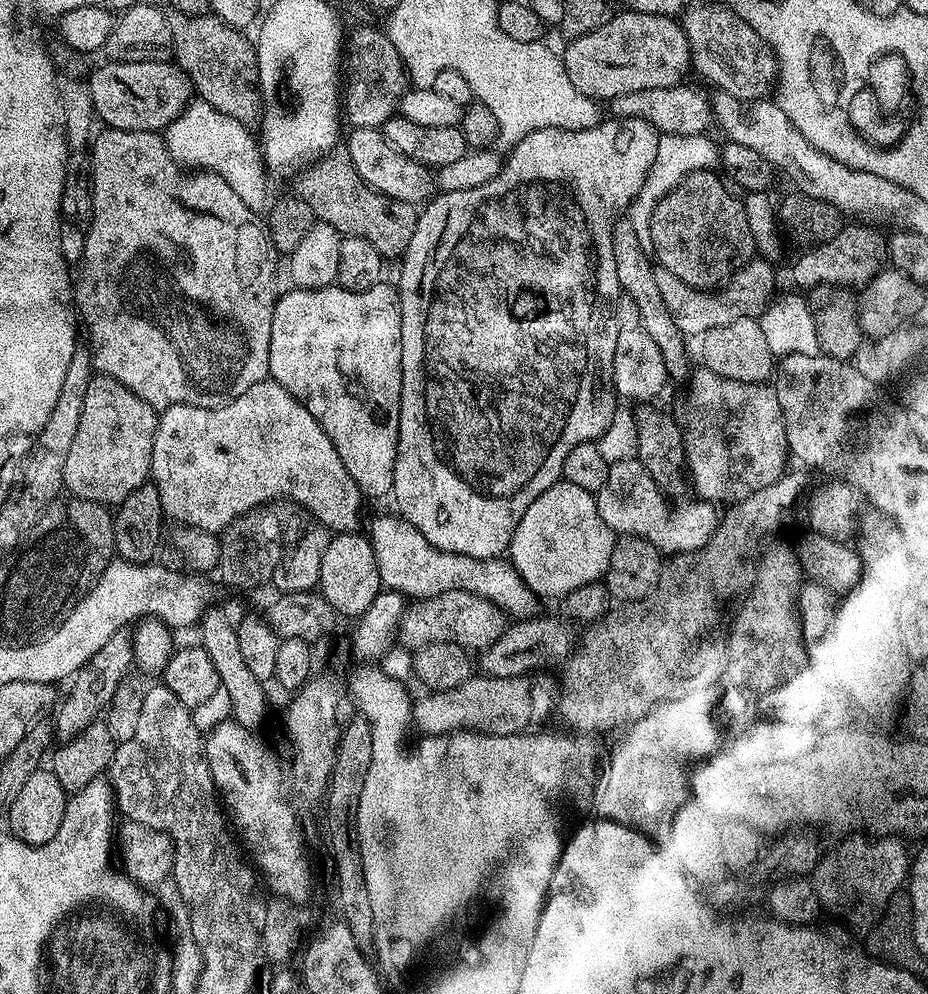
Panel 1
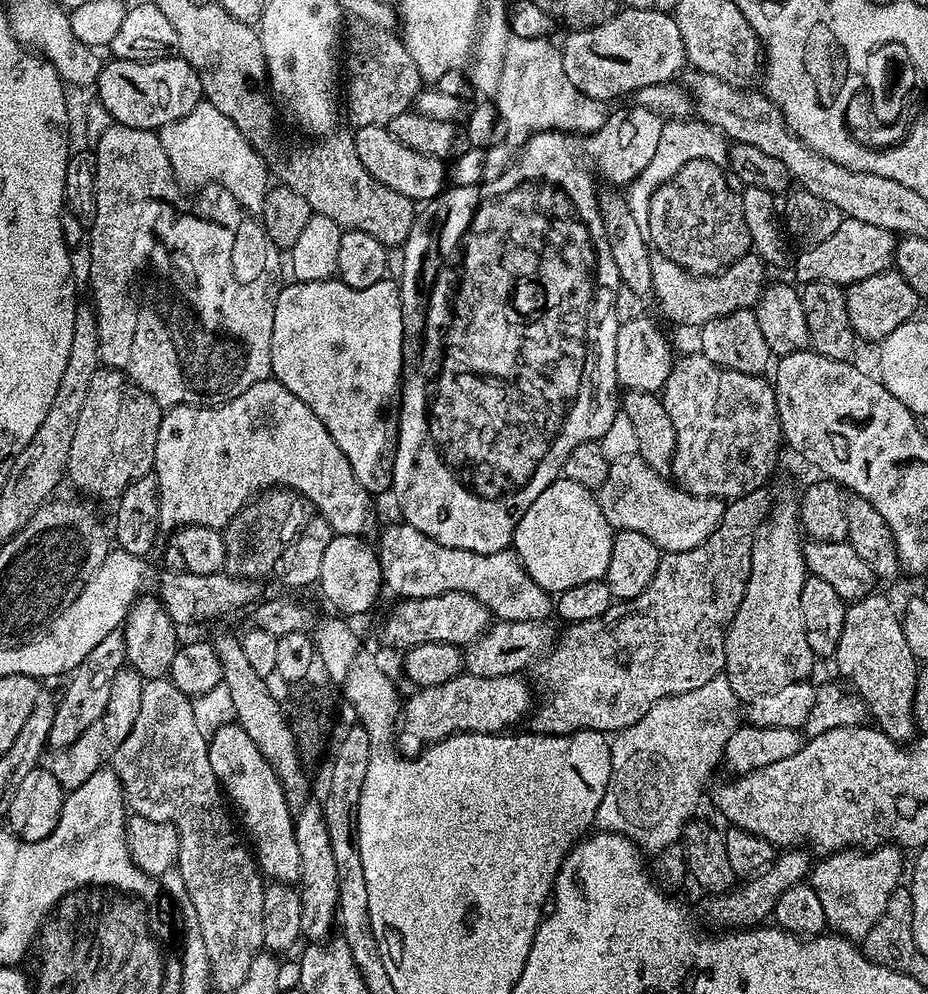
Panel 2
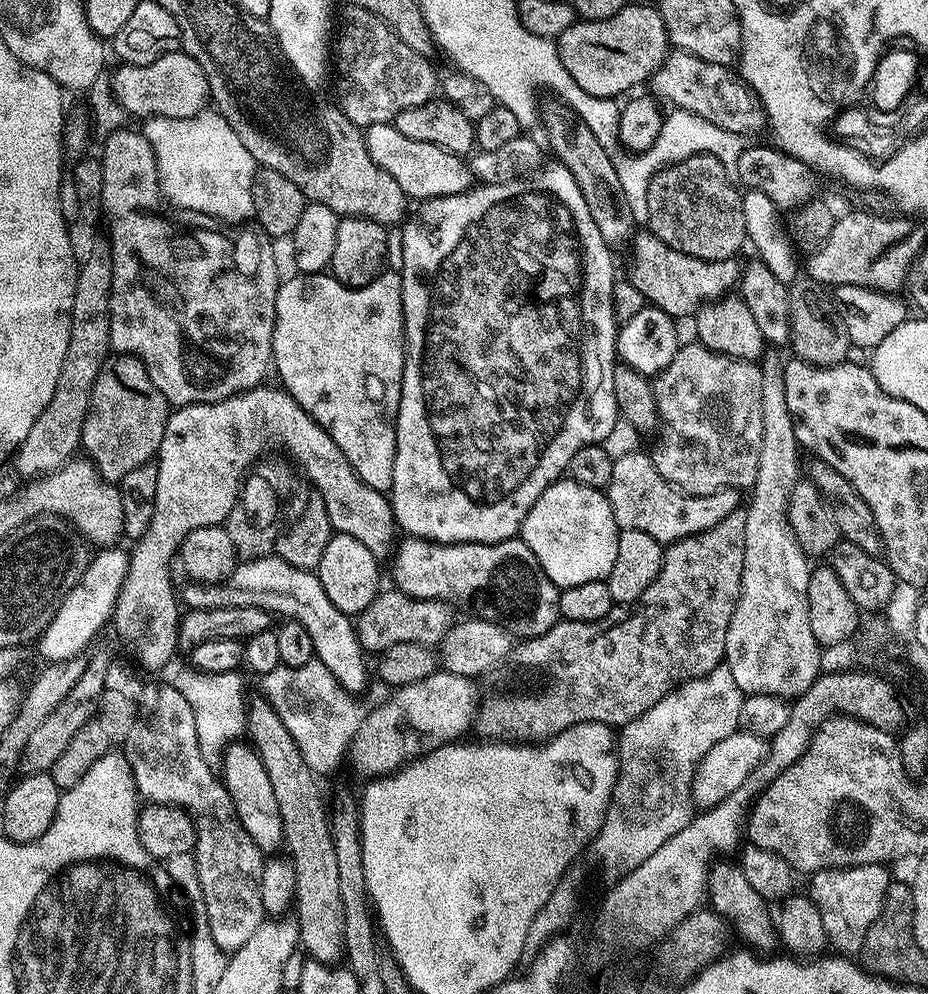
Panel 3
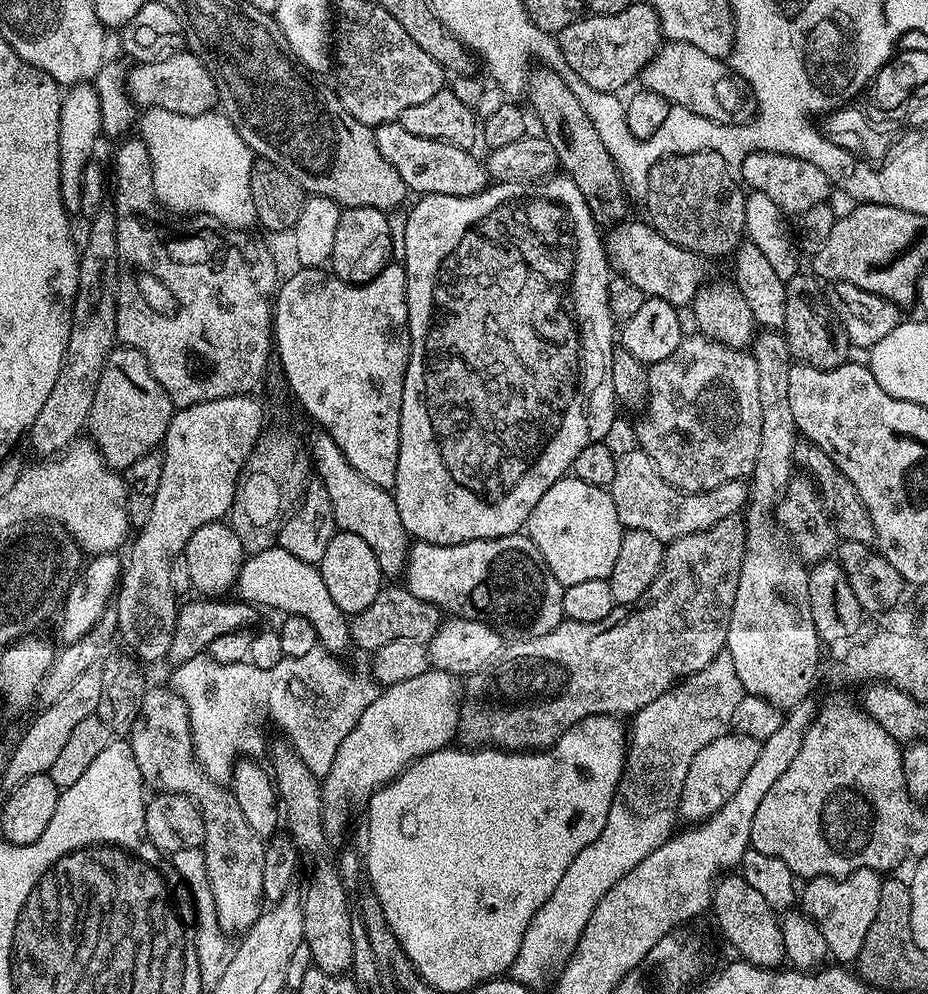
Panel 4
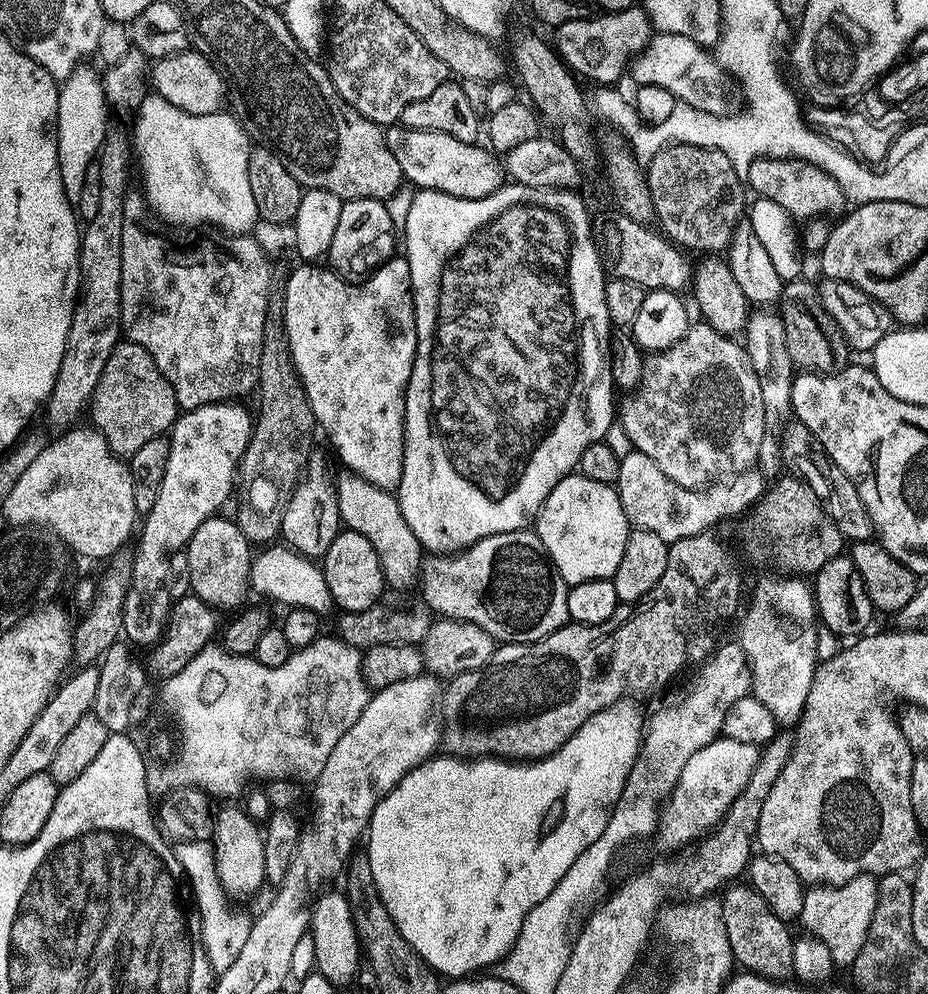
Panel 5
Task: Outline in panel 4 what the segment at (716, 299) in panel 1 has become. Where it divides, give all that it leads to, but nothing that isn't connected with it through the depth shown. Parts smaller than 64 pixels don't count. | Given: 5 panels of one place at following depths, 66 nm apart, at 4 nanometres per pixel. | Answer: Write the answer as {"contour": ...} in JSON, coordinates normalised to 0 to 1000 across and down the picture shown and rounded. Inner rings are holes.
{"contour":[[[681,219],[654,230],[650,243],[656,267],[662,268],[667,277],[679,280],[679,284],[683,284],[683,288],[688,288],[695,299],[717,302],[730,308],[745,307],[750,293],[761,282],[760,263],[749,254],[726,247],[726,243],[708,233],[702,224],[691,221]]]}

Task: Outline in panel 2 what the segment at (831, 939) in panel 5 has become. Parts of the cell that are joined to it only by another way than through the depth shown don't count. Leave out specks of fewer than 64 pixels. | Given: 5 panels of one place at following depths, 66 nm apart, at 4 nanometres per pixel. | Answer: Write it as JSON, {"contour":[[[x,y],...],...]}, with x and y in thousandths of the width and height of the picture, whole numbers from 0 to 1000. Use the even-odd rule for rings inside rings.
{"contour":[[[944,851],[939,855],[911,855],[908,857],[899,857],[880,864],[874,870],[873,888],[877,899],[881,899],[881,907],[886,907],[886,915],[892,925],[891,933],[898,939],[904,940],[919,948],[929,948],[933,940],[950,924],[950,915],[955,915],[955,903],[964,893],[971,892],[972,885],[970,880],[975,880],[976,865],[974,869],[975,858],[966,851]]]}

